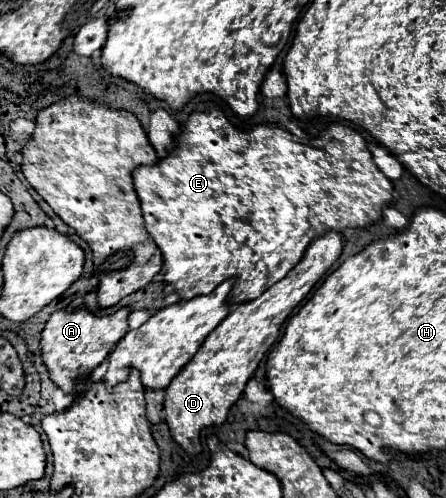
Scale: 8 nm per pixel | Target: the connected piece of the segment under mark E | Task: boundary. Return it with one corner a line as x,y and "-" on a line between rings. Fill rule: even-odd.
208,103
208,111
194,111
188,117
188,121
184,123
184,127
180,129
180,133
174,137
174,149
168,151
168,155
164,159
158,159
152,165
136,167
132,171
132,177
134,177
134,187
138,193
140,205
142,205
142,215
144,215
144,223
148,227
148,233
152,235
152,239
156,241
156,245
160,247
160,251
164,255
164,267
166,267
164,281
174,285
174,289
178,291
182,301
192,299
194,295
212,293
212,289
216,285
220,285
222,281
226,281
230,277
236,277
236,283
232,287
232,303
252,301
258,295
262,295
268,287
272,287
276,281
286,277
286,273
302,259
308,243
314,237
320,237
330,229
344,231
348,225
364,227
370,221
378,221
382,217
382,207
392,201
392,183
374,165
366,139
358,131
354,131
352,127
342,125
342,123
330,123
324,131
320,131
318,137
308,139
306,145
302,145
294,133
290,133
288,129
284,129
280,125
262,123
262,125
252,125
248,129
242,129
242,127
234,125
216,103

